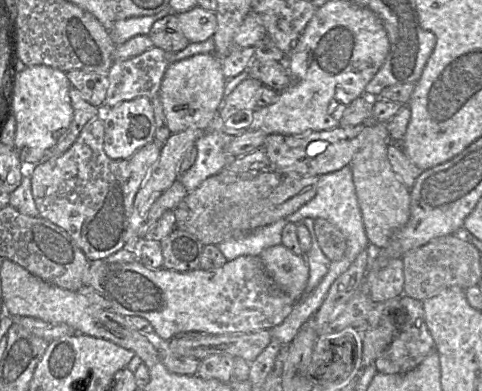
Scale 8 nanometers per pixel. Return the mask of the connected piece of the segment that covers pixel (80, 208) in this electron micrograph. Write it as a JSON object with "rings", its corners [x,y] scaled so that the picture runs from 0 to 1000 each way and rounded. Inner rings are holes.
{"rings":[[[207,294],[176,317],[137,389],[75,419],[64,450],[81,552],[133,586],[185,668],[216,665],[257,632],[280,501],[338,376],[315,361],[272,402],[237,409],[218,394],[214,355]]]}

